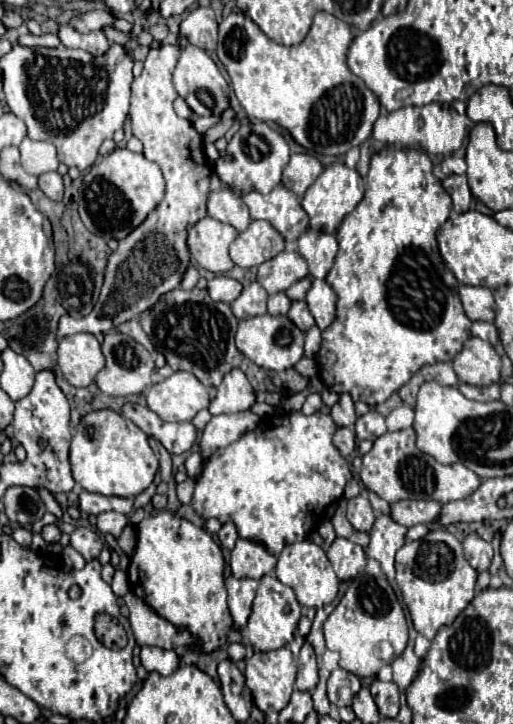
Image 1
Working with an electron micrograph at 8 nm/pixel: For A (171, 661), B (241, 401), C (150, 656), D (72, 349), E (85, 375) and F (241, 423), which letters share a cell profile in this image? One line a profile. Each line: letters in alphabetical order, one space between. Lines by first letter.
A C
B
D E
F

